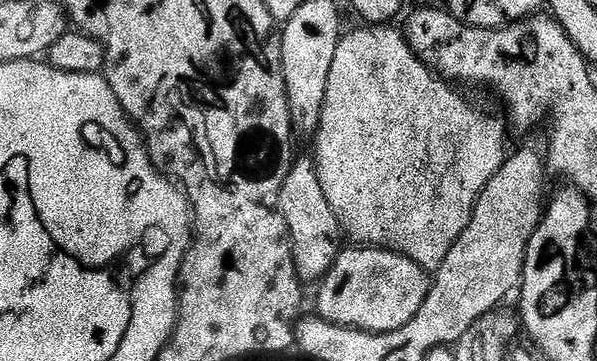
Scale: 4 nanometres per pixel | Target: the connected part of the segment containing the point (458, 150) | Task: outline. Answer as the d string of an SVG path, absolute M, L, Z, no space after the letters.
M363 25L360 31L351 31L340 38L337 45L337 54L333 57L333 69L329 69L329 85L325 89L325 105L319 118L319 130L314 136L315 152L313 158L315 168L319 174L321 185L325 189L325 197L333 205L335 214L339 217L339 226L342 234L347 235L359 245L368 247L382 247L385 251L395 251L398 255L409 257L419 267L428 273L439 270L439 266L445 261L449 249L465 233L469 221L473 217L475 207L479 203L481 193L485 185L489 185L489 177L501 169L501 165L509 154L509 146L503 140L504 120L474 107L459 91L454 91L452 84L442 75L413 53L413 49L407 43L402 30L395 25Z

